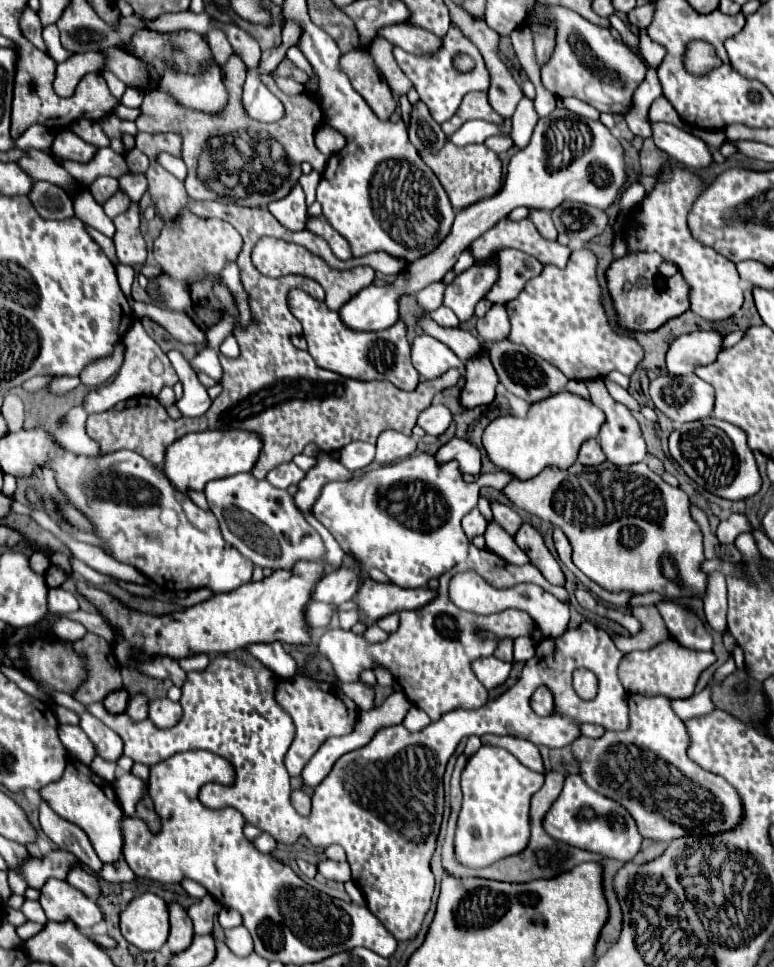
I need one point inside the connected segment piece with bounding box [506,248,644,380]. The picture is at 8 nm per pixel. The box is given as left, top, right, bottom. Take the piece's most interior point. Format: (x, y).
(558, 316)

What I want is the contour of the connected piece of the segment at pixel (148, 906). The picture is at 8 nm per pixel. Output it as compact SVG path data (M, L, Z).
M144 892L120 912L122 936L140 950L160 950L168 940L168 906L166 902Z

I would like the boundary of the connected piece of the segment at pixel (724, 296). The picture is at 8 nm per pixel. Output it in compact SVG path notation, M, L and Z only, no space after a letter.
M662 166L658 182L630 214L632 218L630 226L624 228L624 240L630 254L658 252L666 262L674 262L690 284L690 310L706 322L720 322L732 318L740 310L744 298L736 264L716 254L716 250L696 242L688 230L686 216L706 188L708 184L698 174L680 166Z

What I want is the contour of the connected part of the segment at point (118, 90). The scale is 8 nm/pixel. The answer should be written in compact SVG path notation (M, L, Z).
M106 71L102 72L102 76L106 80L106 83L108 84L108 88L109 88L111 94L116 99L120 100L120 98L123 96L127 86L119 79L110 79L110 75Z

